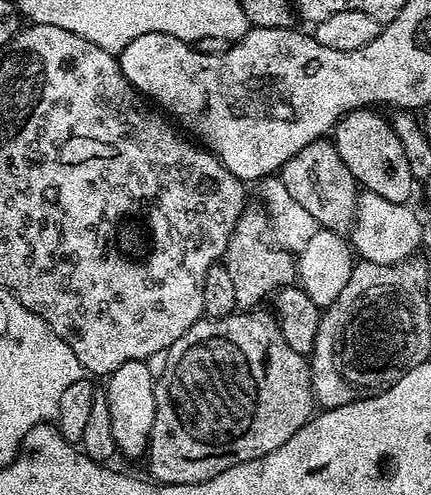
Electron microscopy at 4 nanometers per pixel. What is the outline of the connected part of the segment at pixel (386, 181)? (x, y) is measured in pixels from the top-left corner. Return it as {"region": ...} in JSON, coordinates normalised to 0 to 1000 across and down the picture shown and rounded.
{"region":[[[840,220],[794,232],[770,267],[768,287],[782,295],[787,317],[796,317],[796,333],[814,341],[814,358],[824,358],[845,384],[910,410],[947,412],[963,364],[954,333],[944,333],[940,295],[926,285],[910,246],[877,228],[870,220]]]}

